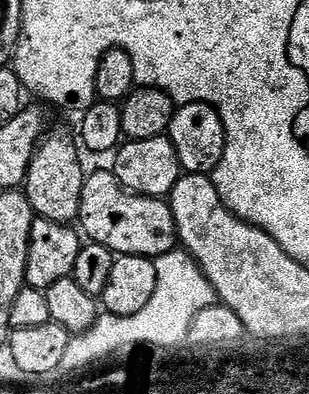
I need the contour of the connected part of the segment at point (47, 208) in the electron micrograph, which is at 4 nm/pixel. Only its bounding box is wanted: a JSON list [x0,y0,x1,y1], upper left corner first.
[22,135,86,225]

